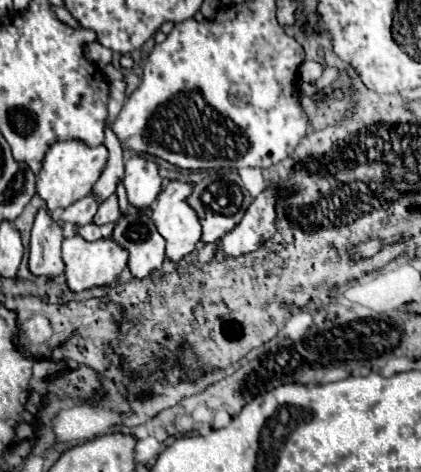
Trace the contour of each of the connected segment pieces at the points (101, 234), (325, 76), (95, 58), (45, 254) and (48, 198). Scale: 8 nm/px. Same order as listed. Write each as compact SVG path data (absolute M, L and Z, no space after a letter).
M94 222L90 224L84 224L84 226L76 226L76 232L86 238L86 240L98 240L98 238L106 238L106 236L112 236L112 230L114 230L114 224L104 224L104 226L98 226Z
M325 67L322 76L315 82L316 86L320 89L330 86L333 82L340 78L341 73L335 67Z
M90 42L90 44L86 44L86 58L92 64L96 64L98 68L104 68L106 64L112 62L112 50L98 42Z
M40 208L32 226L30 242L30 270L36 276L56 278L64 272L64 260L60 252L62 226L54 222L46 208Z
M64 140L64 142L54 144L42 162L42 170L40 170L38 182L36 182L38 194L46 202L46 208L48 210L66 208L72 202L86 196L92 190L92 186L96 184L96 180L100 178L106 162L108 162L106 146L90 148L90 146L82 144L82 140Z

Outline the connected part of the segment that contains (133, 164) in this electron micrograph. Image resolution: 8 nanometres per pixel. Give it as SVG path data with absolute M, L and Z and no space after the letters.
M134 154L126 162L124 186L128 192L128 200L138 210L148 208L160 194L162 178L158 174L158 164L150 158Z

